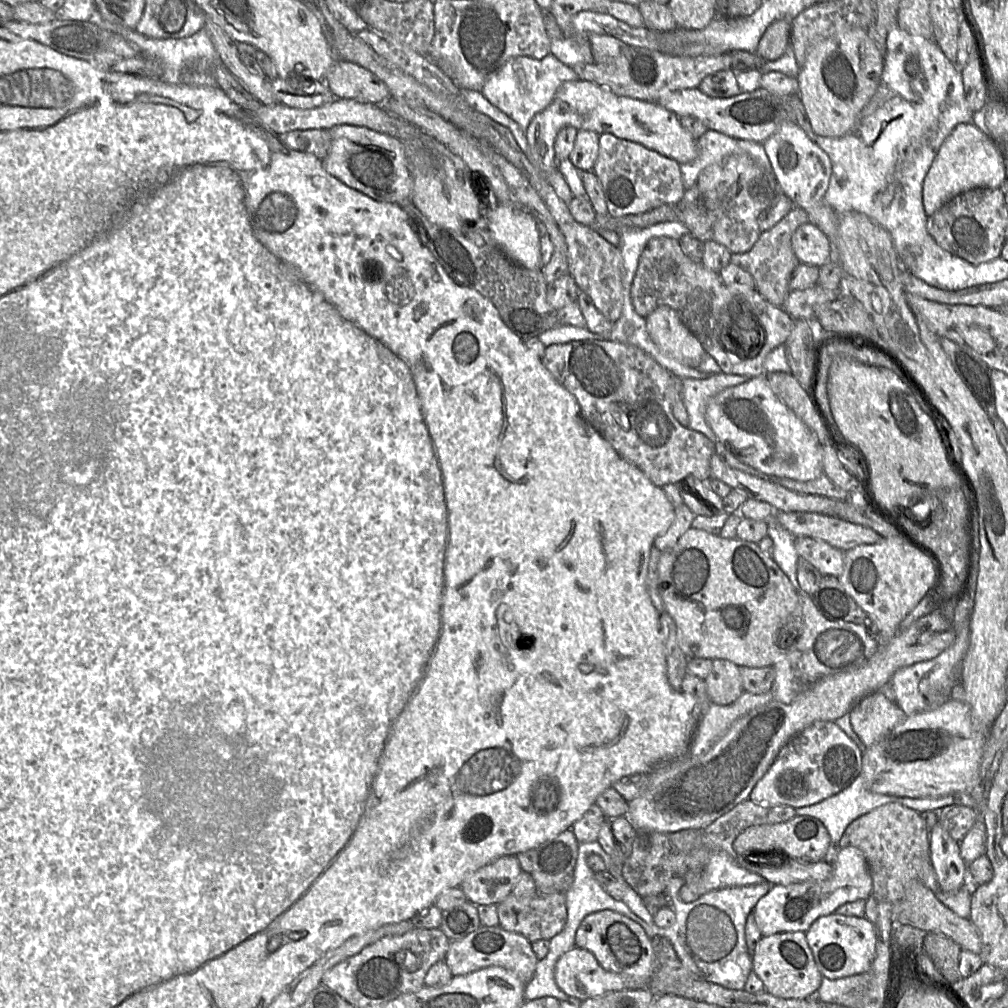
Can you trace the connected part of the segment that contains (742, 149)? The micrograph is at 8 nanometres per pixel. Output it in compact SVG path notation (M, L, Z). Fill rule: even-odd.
M707 130L697 139L697 157L688 163L680 164L683 185L690 189L697 184L700 172L706 167L723 161L733 154L748 155L766 172L772 166L762 143L738 139L714 130Z

